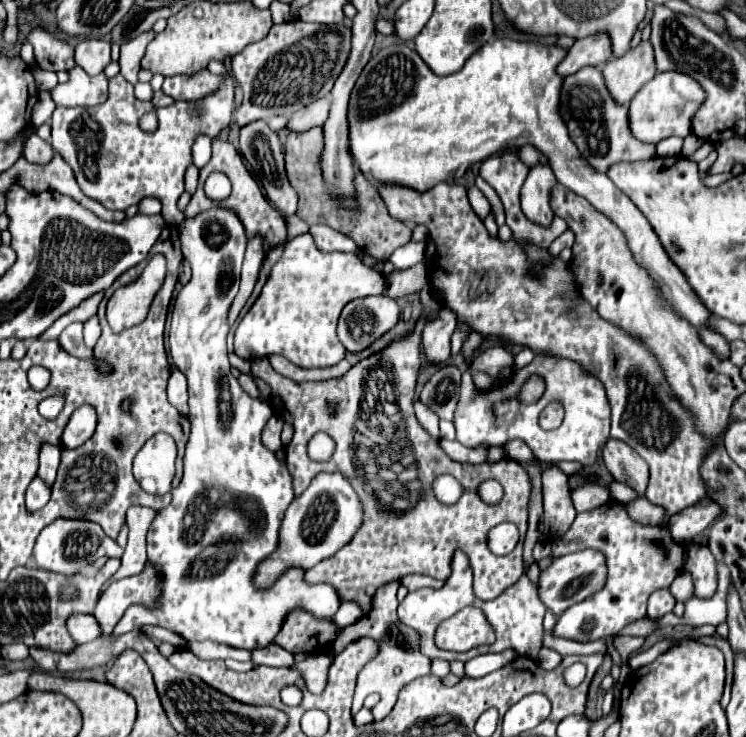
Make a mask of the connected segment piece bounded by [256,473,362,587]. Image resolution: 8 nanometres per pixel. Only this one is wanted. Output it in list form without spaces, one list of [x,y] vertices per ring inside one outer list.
[[[320,473],[312,479],[310,487],[296,497],[280,527],[280,549],[264,559],[256,571],[256,585],[268,587],[274,579],[288,567],[310,569],[326,557],[332,557],[340,547],[344,547],[362,523],[362,503],[348,479],[340,473]]]

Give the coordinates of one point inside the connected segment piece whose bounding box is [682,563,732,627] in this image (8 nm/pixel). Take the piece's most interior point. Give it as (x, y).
(699, 612)

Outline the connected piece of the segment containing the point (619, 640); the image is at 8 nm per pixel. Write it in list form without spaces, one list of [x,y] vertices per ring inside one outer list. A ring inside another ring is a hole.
[[[618,636],[614,640],[614,646],[619,652],[623,662],[627,662],[629,656],[638,651],[644,644],[644,637]]]

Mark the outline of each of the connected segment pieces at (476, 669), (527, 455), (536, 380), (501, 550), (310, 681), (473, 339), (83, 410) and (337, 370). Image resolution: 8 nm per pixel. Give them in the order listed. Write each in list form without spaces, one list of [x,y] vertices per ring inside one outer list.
[[[508,649],[508,651],[502,651],[502,653],[484,653],[484,655],[478,655],[470,661],[466,661],[464,663],[464,673],[466,673],[466,677],[480,679],[480,677],[486,677],[486,675],[494,673],[496,669],[500,669],[502,665],[506,665],[514,659],[516,659],[514,649]]]
[[[512,441],[512,443],[508,443],[508,445],[506,445],[506,457],[514,459],[514,461],[518,461],[518,463],[532,463],[532,461],[540,463],[538,459],[534,459],[534,453],[532,453],[532,451],[526,447],[526,443],[522,443],[522,441]]]
[[[530,375],[530,379],[520,387],[518,401],[520,403],[536,403],[544,395],[544,389],[546,389],[544,379],[540,375]]]
[[[500,523],[488,533],[488,547],[494,555],[508,555],[518,543],[518,529],[514,523]]]
[[[318,653],[318,655],[308,655],[304,661],[294,661],[292,669],[296,669],[304,683],[306,689],[314,695],[320,695],[326,689],[326,675],[330,669],[330,653]]]
[[[472,331],[472,335],[466,339],[466,343],[464,343],[464,347],[462,347],[462,351],[464,351],[464,357],[466,357],[466,359],[470,359],[470,357],[472,357],[472,353],[480,347],[480,341],[482,341],[482,337],[480,337],[478,333],[474,333],[474,331]]]
[[[82,405],[78,407],[66,429],[64,429],[64,435],[62,435],[62,443],[64,447],[68,449],[74,449],[74,447],[80,447],[84,441],[88,441],[96,429],[96,409],[92,405]]]
[[[270,355],[268,359],[270,359],[270,363],[272,363],[272,367],[274,367],[276,373],[280,373],[280,375],[284,375],[284,377],[296,381],[296,383],[332,379],[332,377],[344,375],[344,373],[350,369],[348,361],[340,361],[338,365],[334,365],[334,367],[324,367],[324,369],[300,369],[300,367],[296,367],[294,363],[286,361],[286,359],[280,357],[280,355]]]

